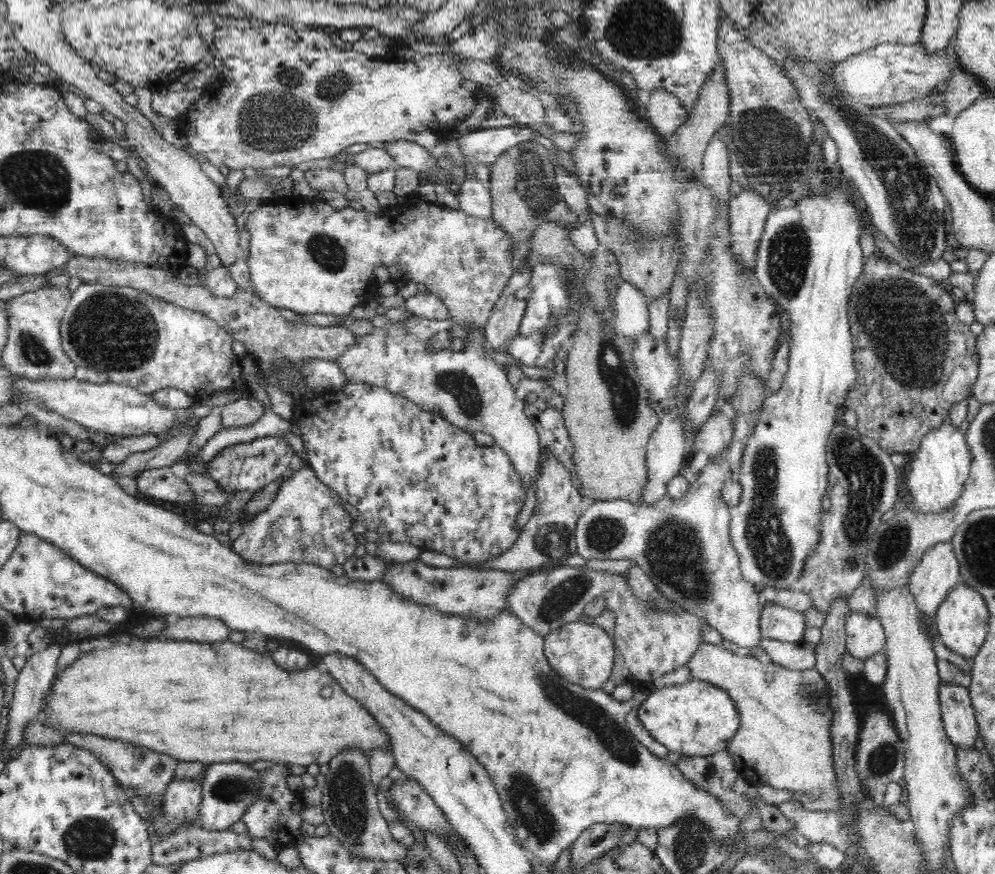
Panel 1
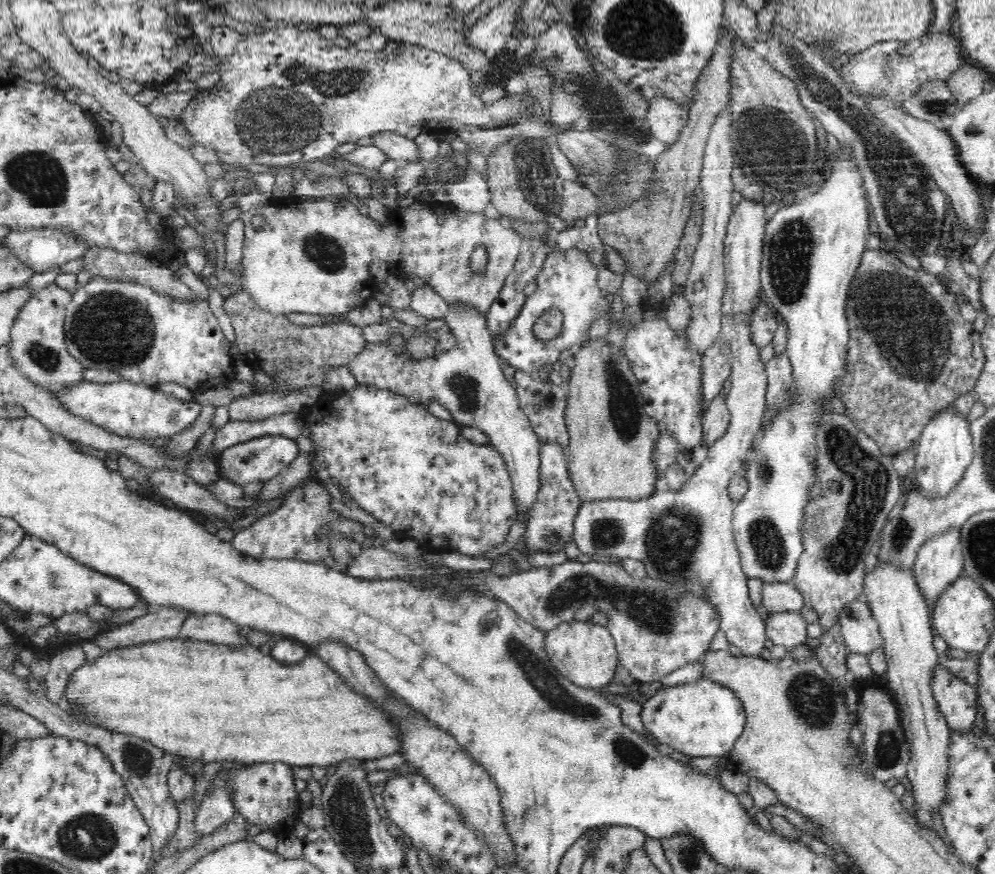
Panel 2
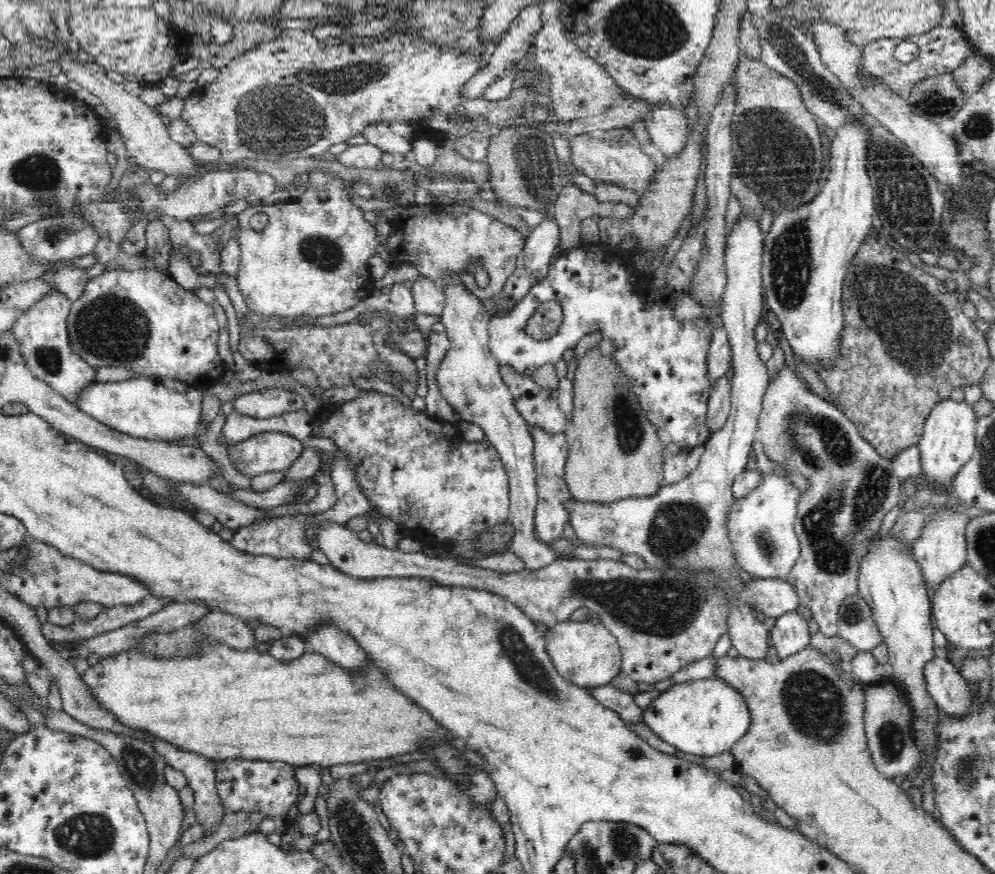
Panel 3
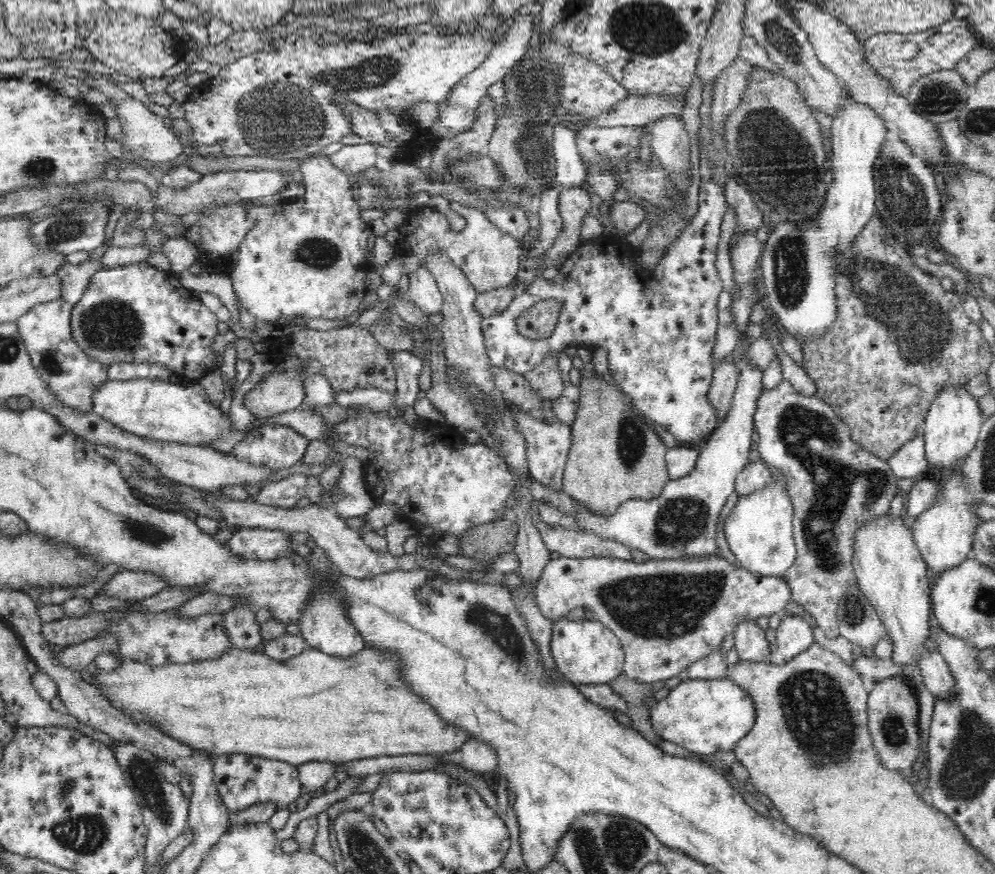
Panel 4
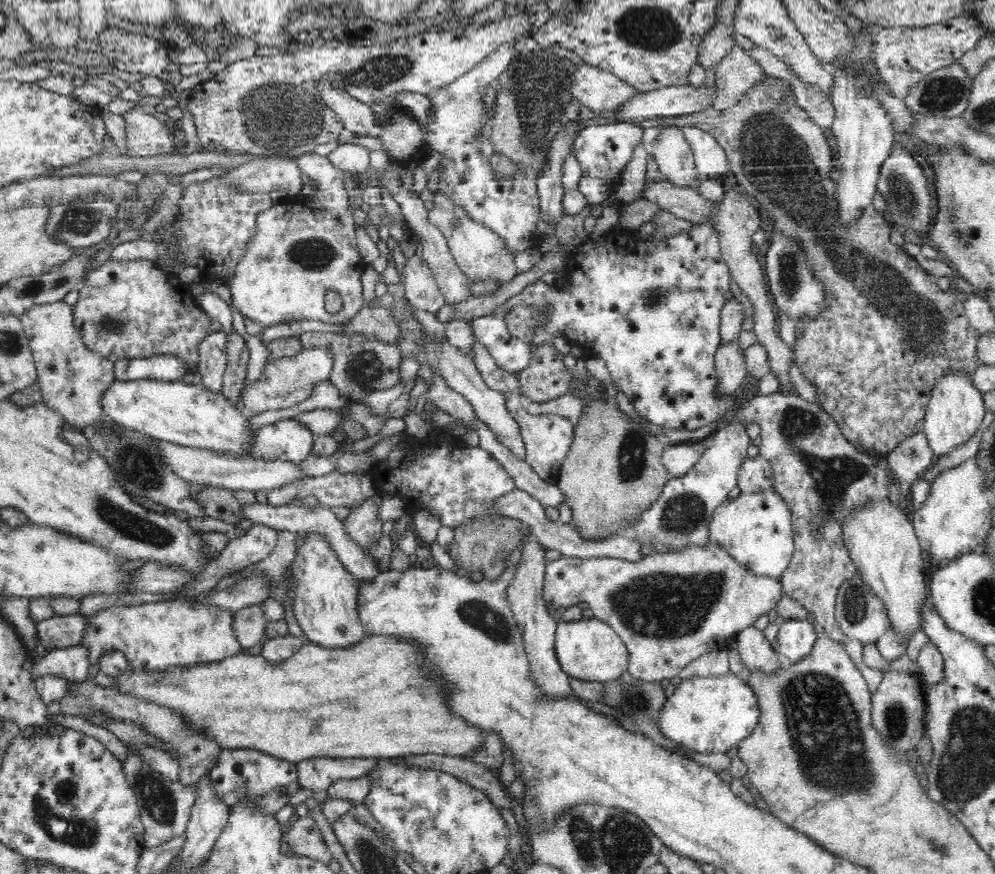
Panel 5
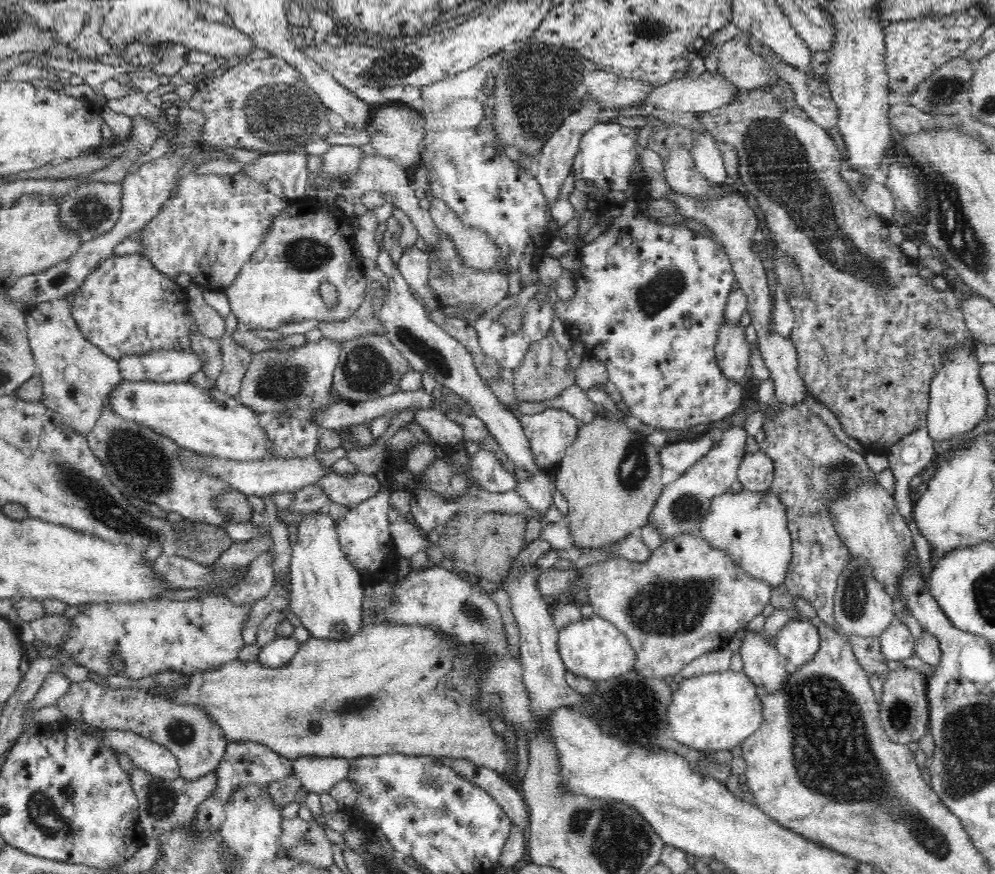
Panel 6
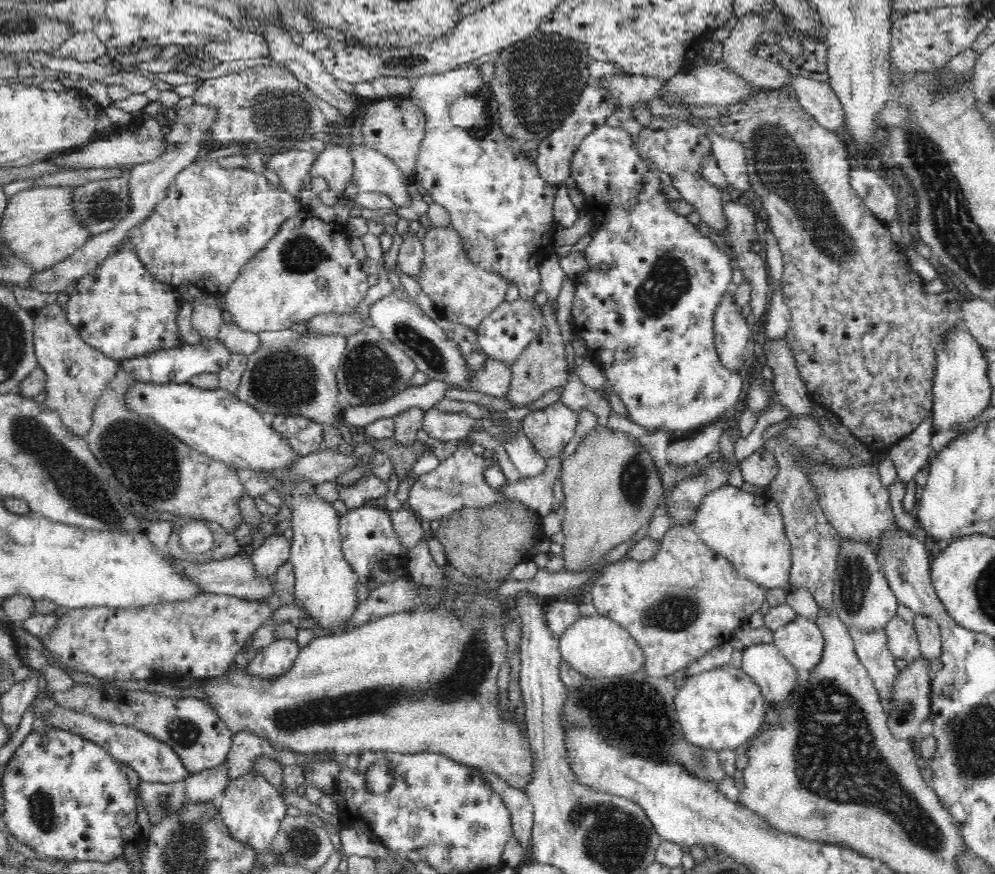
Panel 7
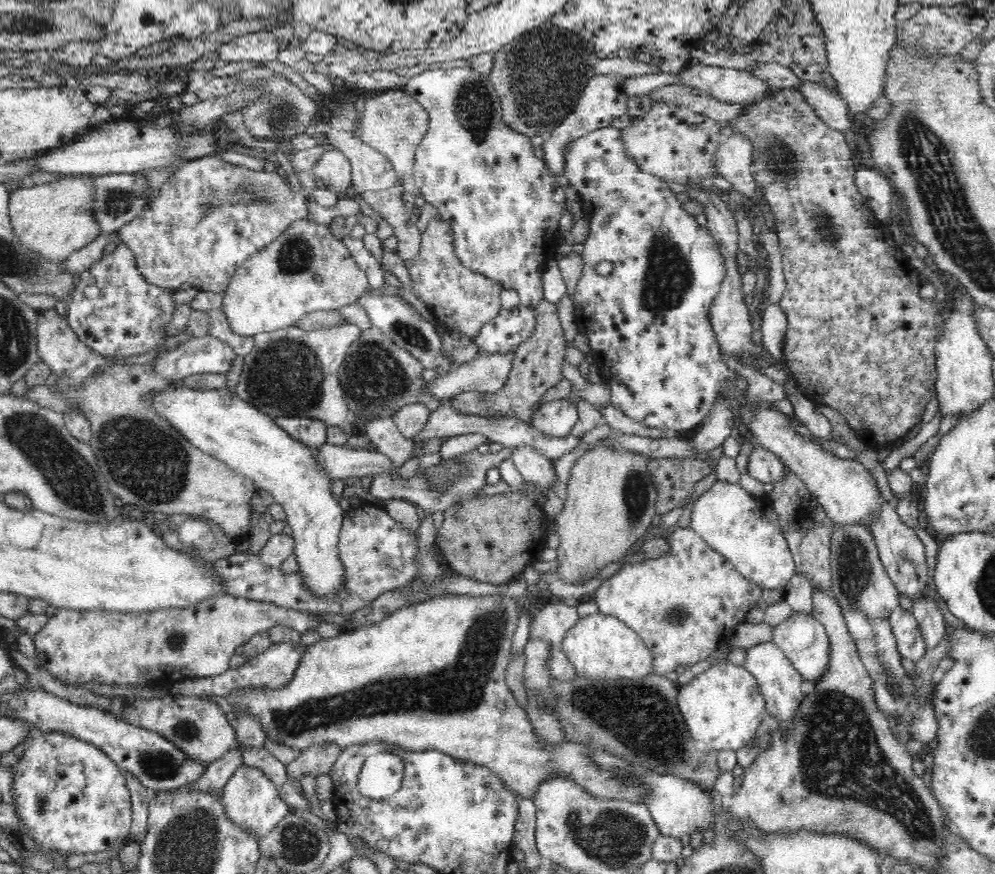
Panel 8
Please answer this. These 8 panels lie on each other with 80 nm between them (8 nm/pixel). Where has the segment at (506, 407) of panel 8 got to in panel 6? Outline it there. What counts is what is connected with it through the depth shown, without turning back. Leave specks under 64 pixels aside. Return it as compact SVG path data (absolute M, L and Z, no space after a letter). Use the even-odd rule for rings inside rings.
M549 328L544 338L533 342L529 346L524 354L523 363L509 373L513 381L515 400L540 402L558 396L568 386L575 386L575 370L568 362L569 354L558 344L558 340L554 336L554 330Z

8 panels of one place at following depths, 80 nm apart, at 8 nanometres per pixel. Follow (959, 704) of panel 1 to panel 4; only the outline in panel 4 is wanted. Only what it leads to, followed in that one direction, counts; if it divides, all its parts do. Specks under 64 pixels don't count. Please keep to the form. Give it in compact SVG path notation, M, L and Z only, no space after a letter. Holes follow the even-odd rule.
M923 649L918 660L921 676L928 691L934 697L949 697L953 689L953 678L945 658L936 650Z

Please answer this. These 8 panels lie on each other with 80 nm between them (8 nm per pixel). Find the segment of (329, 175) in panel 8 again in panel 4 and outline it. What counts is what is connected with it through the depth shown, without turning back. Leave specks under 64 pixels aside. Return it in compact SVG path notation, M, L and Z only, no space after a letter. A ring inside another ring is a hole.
M366 142L358 145L344 145L336 154L328 158L333 166L346 174L361 177L370 168L375 167L377 157L376 146Z

